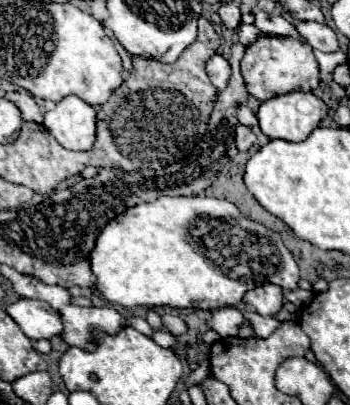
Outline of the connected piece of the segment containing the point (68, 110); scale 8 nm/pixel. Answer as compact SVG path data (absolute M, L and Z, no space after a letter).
M67 96L57 102L53 110L47 110L43 126L67 150L89 150L95 142L95 110L77 96Z

